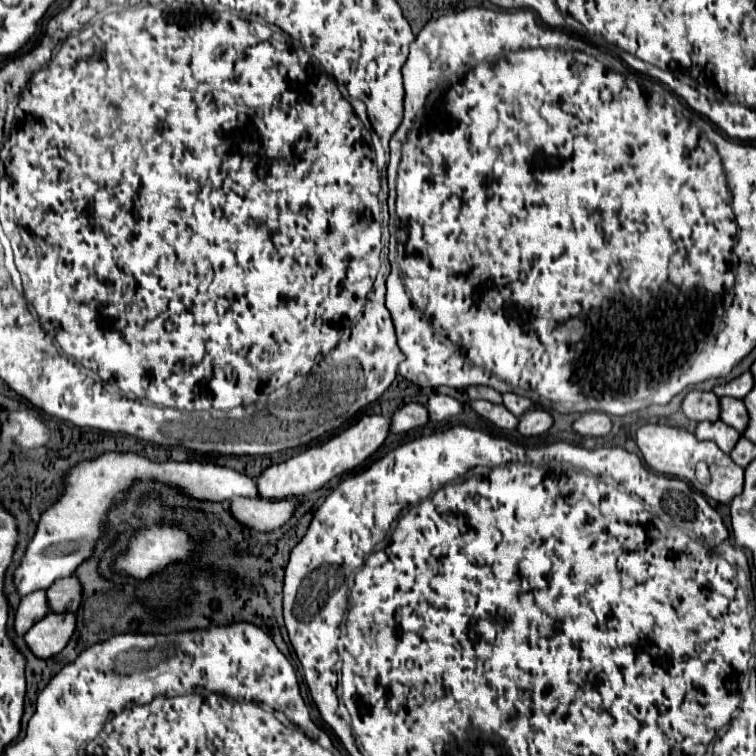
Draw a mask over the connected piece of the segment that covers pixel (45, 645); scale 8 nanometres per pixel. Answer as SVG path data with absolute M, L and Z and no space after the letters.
M68 612L68 616L46 614L38 624L34 624L26 634L26 642L30 650L40 658L50 658L68 644L76 630L76 614Z

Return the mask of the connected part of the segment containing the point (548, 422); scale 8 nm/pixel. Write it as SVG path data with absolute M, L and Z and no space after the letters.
M532 410L526 412L524 416L520 416L520 424L518 424L518 432L522 436L540 436L544 432L548 432L552 428L554 420L546 410Z

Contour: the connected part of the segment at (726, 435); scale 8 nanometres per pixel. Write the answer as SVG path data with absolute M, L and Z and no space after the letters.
M718 420L718 422L700 422L696 426L696 438L712 440L712 442L716 442L720 446L720 450L724 454L730 454L730 450L738 442L740 434L732 426L728 426L722 420Z

